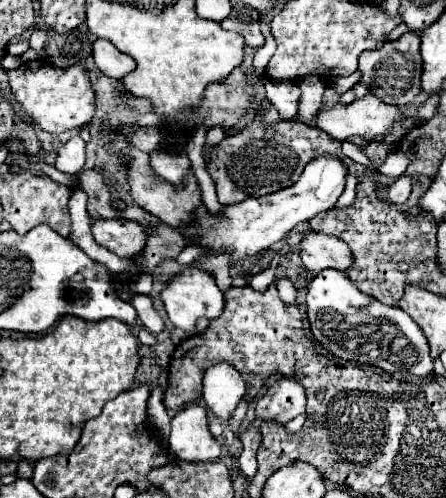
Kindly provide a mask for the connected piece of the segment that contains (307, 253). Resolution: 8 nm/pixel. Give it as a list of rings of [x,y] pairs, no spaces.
[[[307,229],[299,243],[299,255],[303,259],[303,267],[311,271],[321,269],[337,269],[347,271],[351,267],[351,251],[343,241],[329,235],[319,235]]]

